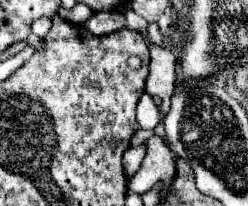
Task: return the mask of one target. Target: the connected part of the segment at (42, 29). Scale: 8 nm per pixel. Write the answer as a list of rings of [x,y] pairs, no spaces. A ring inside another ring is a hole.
[[[41,17],[41,19],[35,19],[33,25],[31,25],[31,31],[39,37],[45,37],[49,33],[49,27],[51,27],[51,17]]]

